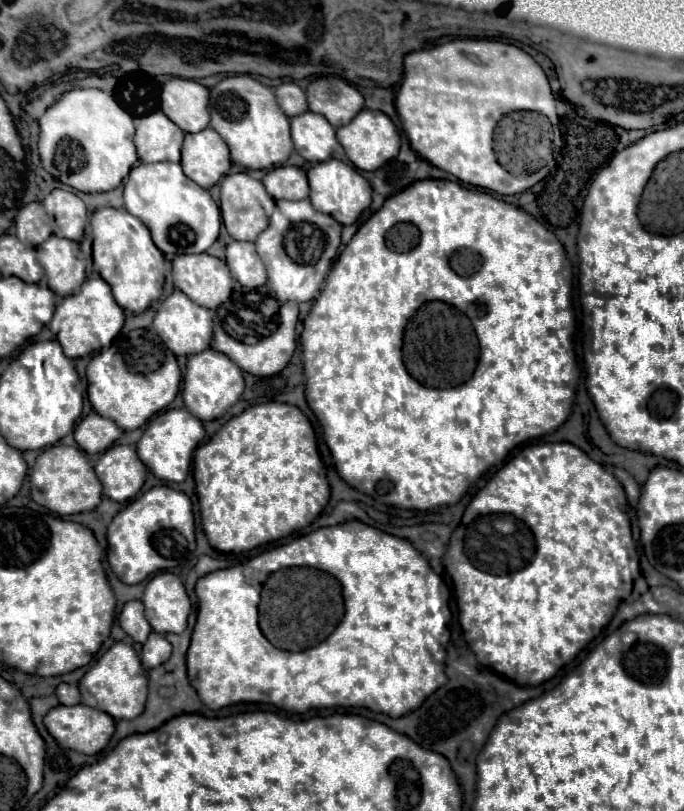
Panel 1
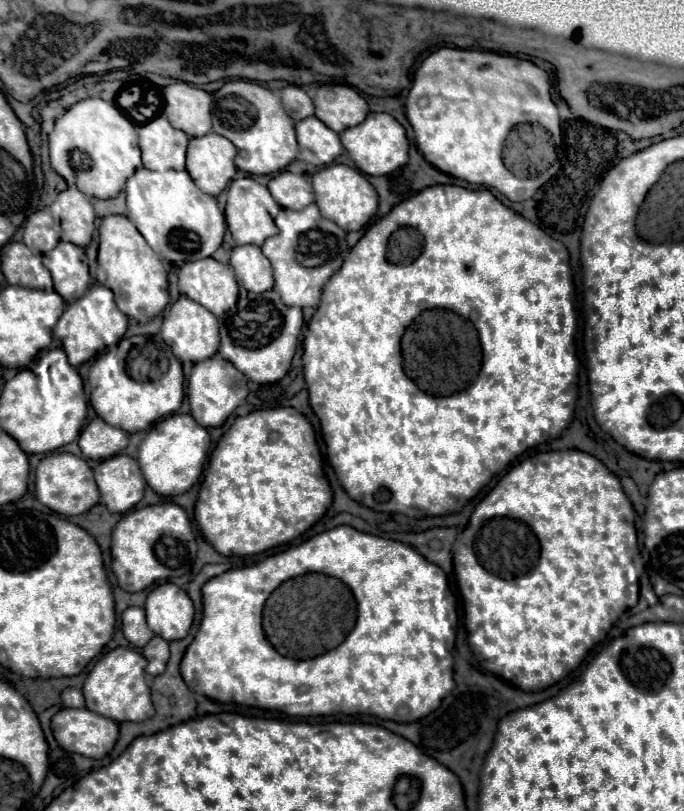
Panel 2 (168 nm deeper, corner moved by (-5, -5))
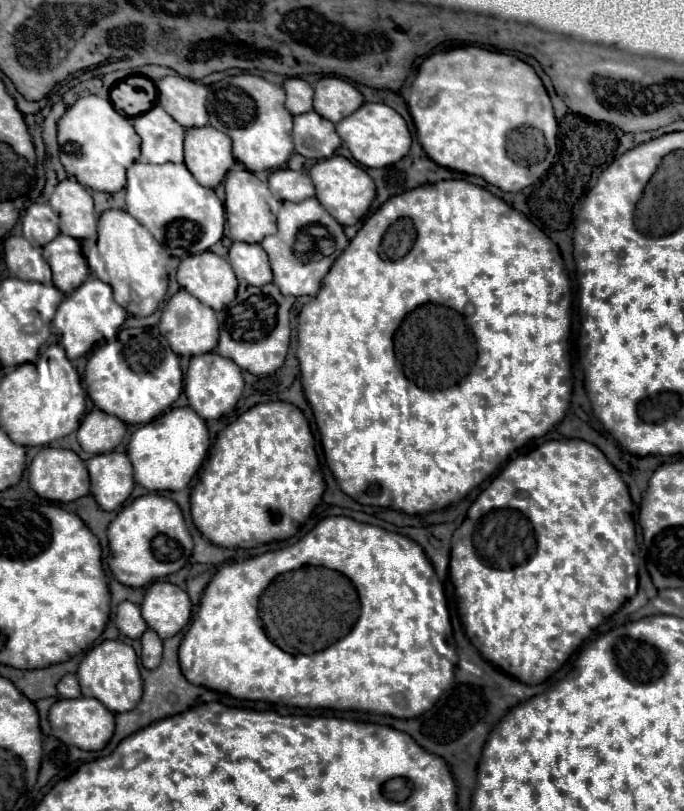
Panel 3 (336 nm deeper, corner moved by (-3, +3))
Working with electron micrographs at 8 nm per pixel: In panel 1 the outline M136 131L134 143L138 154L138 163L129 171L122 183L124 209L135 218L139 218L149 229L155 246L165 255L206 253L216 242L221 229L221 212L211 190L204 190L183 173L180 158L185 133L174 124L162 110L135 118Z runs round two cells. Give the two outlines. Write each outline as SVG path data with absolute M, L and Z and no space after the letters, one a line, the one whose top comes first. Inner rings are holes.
M162 110L135 118L138 161L180 163L185 133Z
M138 162L122 183L124 209L149 229L155 246L165 255L206 253L221 229L221 212L211 190L204 190L183 173L181 163Z

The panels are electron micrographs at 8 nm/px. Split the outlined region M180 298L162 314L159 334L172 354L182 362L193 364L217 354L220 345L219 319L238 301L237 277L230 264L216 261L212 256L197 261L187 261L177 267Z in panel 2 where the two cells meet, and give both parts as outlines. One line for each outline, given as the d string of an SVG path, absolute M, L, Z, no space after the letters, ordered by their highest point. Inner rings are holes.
M210 256L187 261L176 269L180 294L200 303L216 318L236 305L239 283L230 264Z
M180 295L174 304L167 307L162 314L163 322L159 334L164 344L169 346L172 354L182 362L193 364L204 361L217 354L220 345L219 319L200 303L192 301L186 295Z

